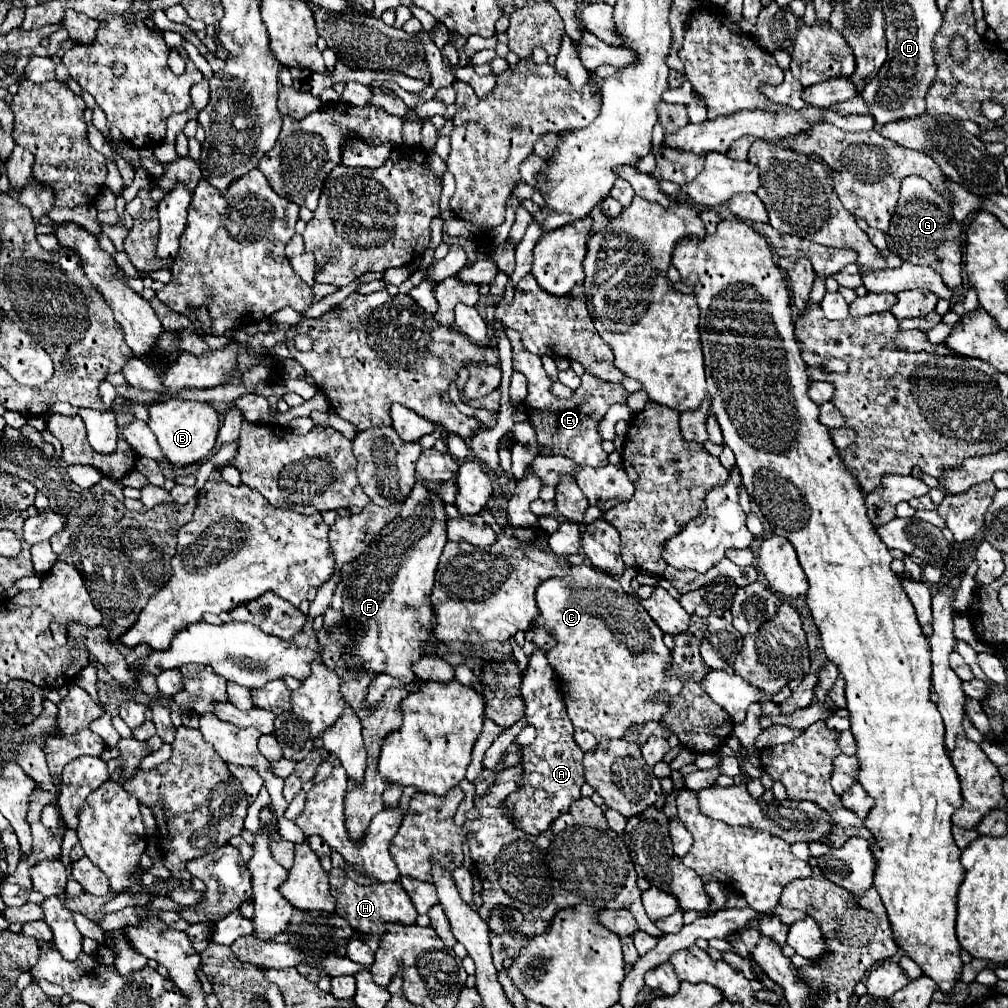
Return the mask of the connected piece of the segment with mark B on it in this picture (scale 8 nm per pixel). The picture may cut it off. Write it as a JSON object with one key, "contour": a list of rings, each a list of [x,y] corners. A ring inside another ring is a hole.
{"contour":[[[169,398],[149,406],[149,428],[155,432],[157,442],[167,460],[175,466],[187,466],[205,460],[215,448],[219,424],[221,420],[217,410],[207,402]]]}

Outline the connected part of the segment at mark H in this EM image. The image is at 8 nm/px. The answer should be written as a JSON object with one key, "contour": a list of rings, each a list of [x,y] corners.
{"contour":[[[329,878],[331,894],[337,900],[335,912],[349,922],[349,926],[357,934],[375,934],[385,936],[385,924],[387,922],[401,922],[401,924],[415,924],[417,910],[411,904],[407,892],[397,882],[391,884],[373,884],[373,886],[359,886],[357,882],[349,878]]]}

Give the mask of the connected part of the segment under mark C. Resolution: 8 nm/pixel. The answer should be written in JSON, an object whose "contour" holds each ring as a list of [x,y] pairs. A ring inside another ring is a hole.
{"contour":[[[571,566],[563,578],[547,578],[537,586],[535,592],[539,616],[531,624],[531,630],[545,628],[553,638],[555,646],[547,652],[547,660],[553,666],[561,692],[565,698],[567,714],[575,728],[589,730],[597,742],[621,738],[633,726],[645,722],[659,722],[671,708],[671,698],[675,698],[683,684],[689,682],[689,676],[669,674],[671,652],[663,644],[661,628],[647,616],[647,610],[641,606],[639,598],[627,594],[615,576],[595,570],[593,566]],[[657,694],[667,694],[669,700],[653,700]]]}

